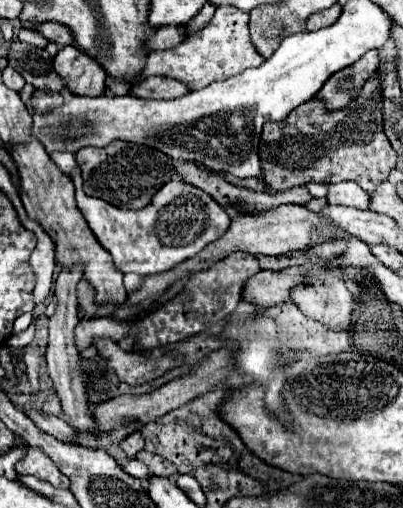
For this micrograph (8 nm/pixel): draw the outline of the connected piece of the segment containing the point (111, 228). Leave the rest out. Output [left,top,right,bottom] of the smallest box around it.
[51,153,229,275]

